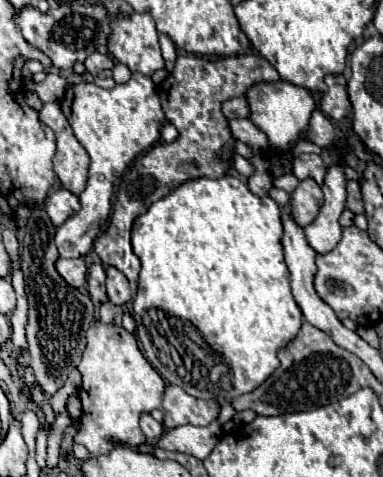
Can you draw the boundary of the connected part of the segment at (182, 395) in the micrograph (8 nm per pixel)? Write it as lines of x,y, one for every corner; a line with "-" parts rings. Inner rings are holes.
167,385
163,395
163,413
165,429
181,425
209,425
217,417
217,403
189,397
183,389

